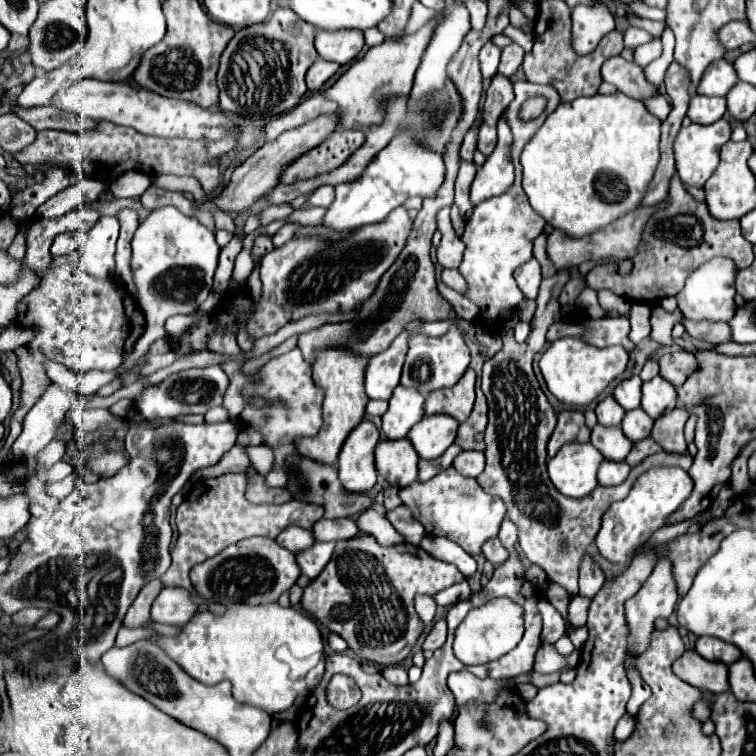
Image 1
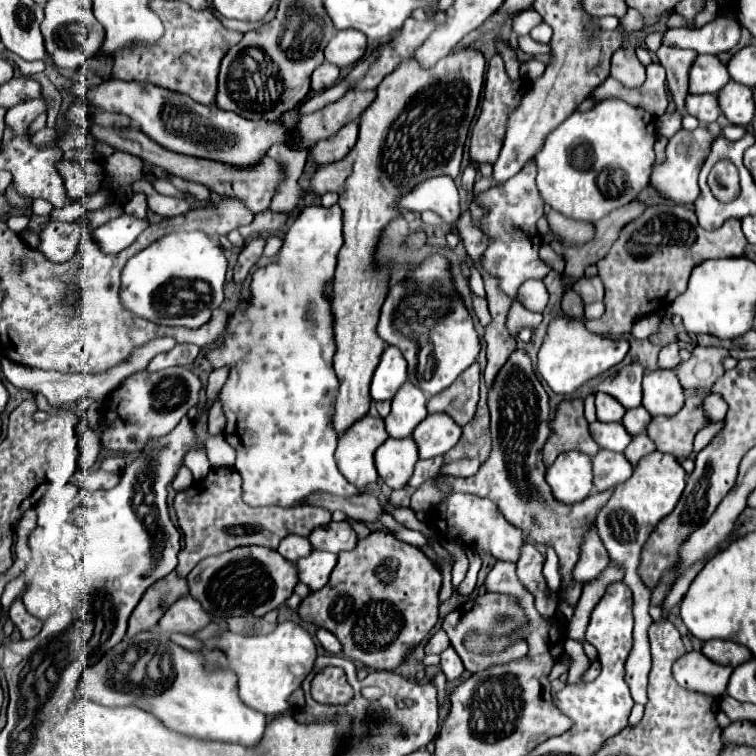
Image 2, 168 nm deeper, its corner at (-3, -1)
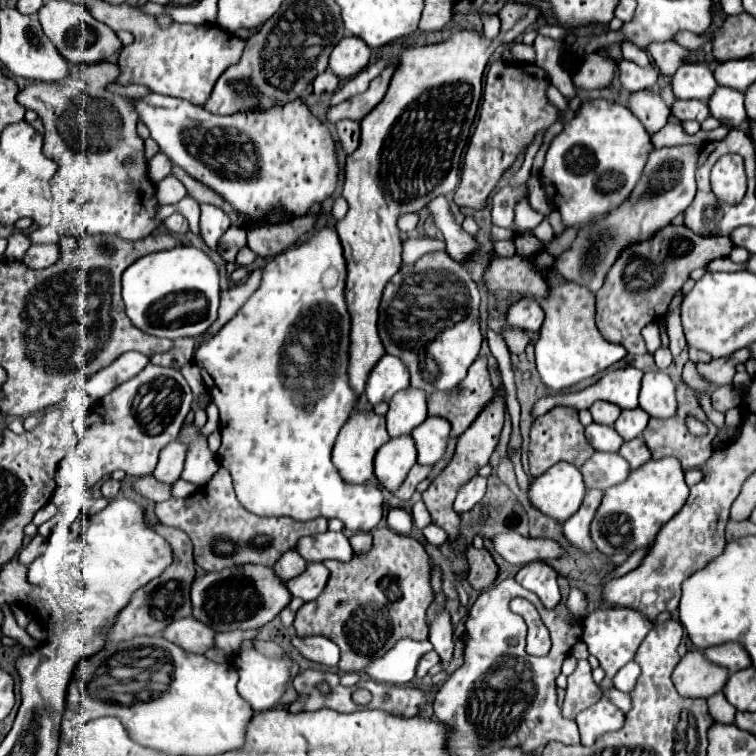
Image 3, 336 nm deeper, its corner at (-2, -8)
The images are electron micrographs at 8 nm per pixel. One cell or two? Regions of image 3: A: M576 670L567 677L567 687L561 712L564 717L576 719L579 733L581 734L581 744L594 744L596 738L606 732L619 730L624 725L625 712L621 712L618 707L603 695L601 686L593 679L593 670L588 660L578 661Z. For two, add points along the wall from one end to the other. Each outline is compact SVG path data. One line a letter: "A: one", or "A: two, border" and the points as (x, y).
A: two, border (603, 695), (592, 705), (581, 711), (576, 718)

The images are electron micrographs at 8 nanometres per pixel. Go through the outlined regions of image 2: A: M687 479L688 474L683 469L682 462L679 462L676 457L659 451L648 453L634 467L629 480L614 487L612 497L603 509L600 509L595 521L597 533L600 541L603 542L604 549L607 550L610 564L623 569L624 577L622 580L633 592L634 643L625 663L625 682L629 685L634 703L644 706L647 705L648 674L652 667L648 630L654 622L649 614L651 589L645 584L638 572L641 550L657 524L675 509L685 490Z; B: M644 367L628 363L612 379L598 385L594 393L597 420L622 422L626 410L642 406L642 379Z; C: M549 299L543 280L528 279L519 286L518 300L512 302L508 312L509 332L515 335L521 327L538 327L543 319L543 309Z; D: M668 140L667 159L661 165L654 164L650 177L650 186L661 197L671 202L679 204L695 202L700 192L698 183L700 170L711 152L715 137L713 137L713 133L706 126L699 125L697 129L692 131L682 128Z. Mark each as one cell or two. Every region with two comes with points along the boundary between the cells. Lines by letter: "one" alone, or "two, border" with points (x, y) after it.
A: one
B: two, border (595, 392), (604, 391), (610, 394), (625, 410)
C: two, border (518, 299), (526, 308), (540, 312)
D: one

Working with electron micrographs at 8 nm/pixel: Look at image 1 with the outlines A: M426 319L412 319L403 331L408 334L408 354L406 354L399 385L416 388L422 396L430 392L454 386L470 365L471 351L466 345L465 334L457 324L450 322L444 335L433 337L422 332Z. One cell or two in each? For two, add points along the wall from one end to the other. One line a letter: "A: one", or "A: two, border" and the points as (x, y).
A: one

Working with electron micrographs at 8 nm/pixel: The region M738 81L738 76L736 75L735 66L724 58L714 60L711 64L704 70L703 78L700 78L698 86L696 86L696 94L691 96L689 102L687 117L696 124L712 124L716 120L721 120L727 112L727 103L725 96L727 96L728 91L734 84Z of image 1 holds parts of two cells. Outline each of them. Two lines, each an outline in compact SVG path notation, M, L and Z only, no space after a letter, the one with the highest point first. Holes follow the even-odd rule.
M722 58L714 60L706 67L695 90L698 95L725 97L736 82L739 81L735 66Z
M695 94L691 96L687 117L696 124L712 124L721 120L727 112L725 97Z

